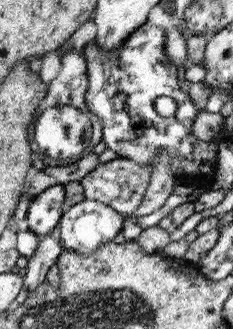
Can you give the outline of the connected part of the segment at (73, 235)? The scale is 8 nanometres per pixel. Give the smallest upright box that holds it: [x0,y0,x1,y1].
[57,199,125,255]

